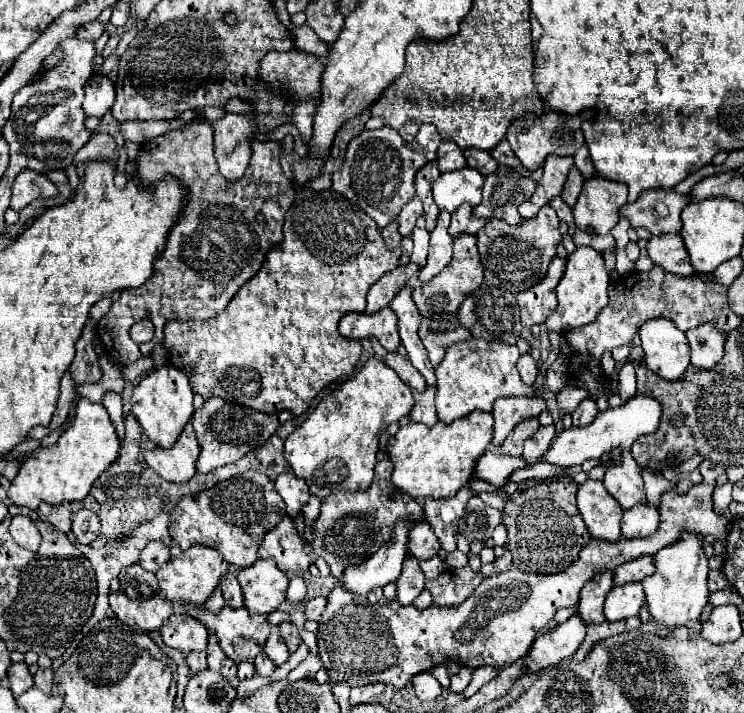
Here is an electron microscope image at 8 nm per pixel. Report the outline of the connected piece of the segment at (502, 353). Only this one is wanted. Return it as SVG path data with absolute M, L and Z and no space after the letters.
M469 339L453 343L447 349L441 365L435 367L437 375L437 417L443 423L453 423L455 419L467 417L471 411L491 411L495 399L499 397L535 397L535 385L525 385L515 369L519 359L517 345L507 345L501 341Z

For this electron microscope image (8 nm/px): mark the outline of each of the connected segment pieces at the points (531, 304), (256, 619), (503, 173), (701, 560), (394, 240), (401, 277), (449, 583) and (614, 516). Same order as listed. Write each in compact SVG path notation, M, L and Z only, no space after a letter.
M555 257L541 283L531 287L529 291L517 293L517 305L519 305L521 321L525 327L545 323L545 319L555 311L555 307L557 307L555 287L559 283L563 271L565 271L565 259Z
M183 603L181 609L199 619L203 625L207 625L209 629L215 631L217 639L219 639L219 645L223 649L223 653L233 659L235 663L241 663L241 661L253 661L265 647L265 641L269 637L269 623L263 615L249 615L249 611L245 607L241 609L229 609L229 607L223 607L221 611L213 613L209 609L205 609L203 605L197 605L197 603Z
M503 167L485 177L483 201L473 209L473 213L475 217L497 217L509 225L517 225L521 221L517 207L533 195L535 187L537 183L533 179L517 175L513 167Z
M685 533L673 547L665 547L655 555L657 571L643 579L643 589L647 595L647 607L653 621L659 627L669 631L677 627L685 627L687 623L699 623L701 611L709 603L707 591L707 557L703 553L699 535Z
M393 221L393 223L389 223L387 227L383 227L383 229L381 229L381 237L383 237L383 241L385 241L385 245L387 245L389 249L397 249L397 247L399 247L399 241L401 241L401 235L399 235L399 231L397 231L397 223Z
M399 265L395 271L385 273L377 283L371 285L371 289L367 293L367 309L365 311L375 313L381 307L387 307L391 303L393 295L403 289L403 285L407 283L411 273L415 273L415 271L411 271L407 265Z
M471 567L445 569L437 579L429 579L425 583L425 589L431 591L433 603L437 607L457 607L473 595L481 579L483 575L471 571Z
M587 479L579 485L577 491L577 507L587 521L587 529L591 537L605 539L605 541L619 541L621 539L621 505L609 495L601 481Z

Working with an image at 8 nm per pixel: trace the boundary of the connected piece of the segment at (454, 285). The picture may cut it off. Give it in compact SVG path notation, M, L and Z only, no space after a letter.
M463 233L463 235L457 235L453 241L453 259L449 261L449 265L431 281L417 287L413 291L413 301L423 317L439 315L439 313L453 313L459 309L461 301L481 285L481 281L483 281L483 267L477 253L477 239L475 235Z

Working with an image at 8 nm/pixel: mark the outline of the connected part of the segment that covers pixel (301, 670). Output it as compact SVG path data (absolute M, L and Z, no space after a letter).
M309 655L305 661L301 661L301 663L287 675L287 679L289 679L289 683L294 683L299 681L299 679L313 679L315 673L317 673L321 667L323 667L321 659L319 659L317 655Z

